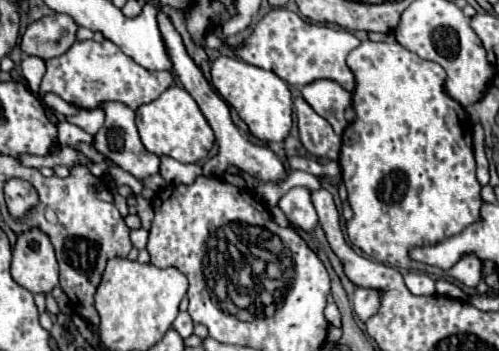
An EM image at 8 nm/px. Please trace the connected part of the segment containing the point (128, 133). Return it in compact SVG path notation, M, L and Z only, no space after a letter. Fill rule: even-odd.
M104 103L102 105L104 113L106 113L106 123L102 125L102 129L94 135L94 147L98 153L102 153L106 159L110 159L114 165L122 167L124 171L128 171L130 175L134 175L136 179L144 181L150 175L158 173L160 167L160 159L152 153L148 153L138 137L136 125L134 125L134 111L128 109L124 103Z

